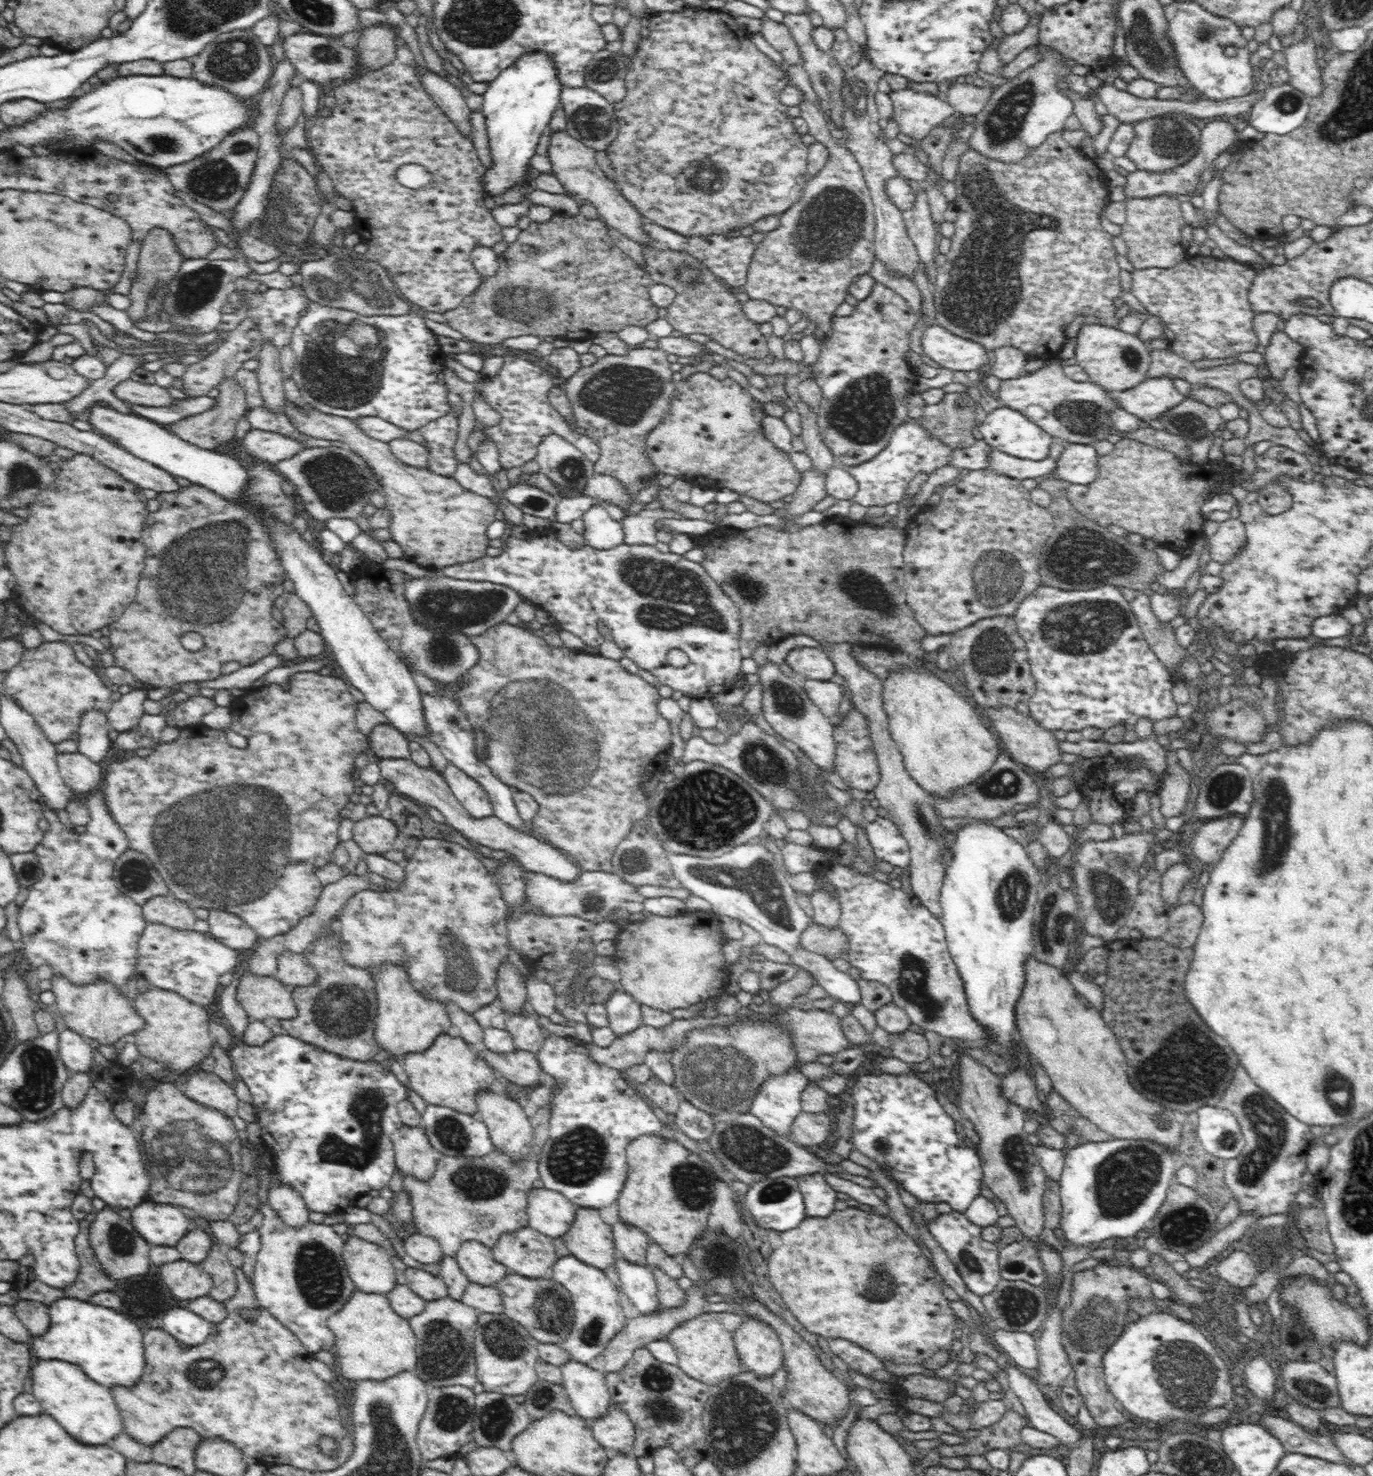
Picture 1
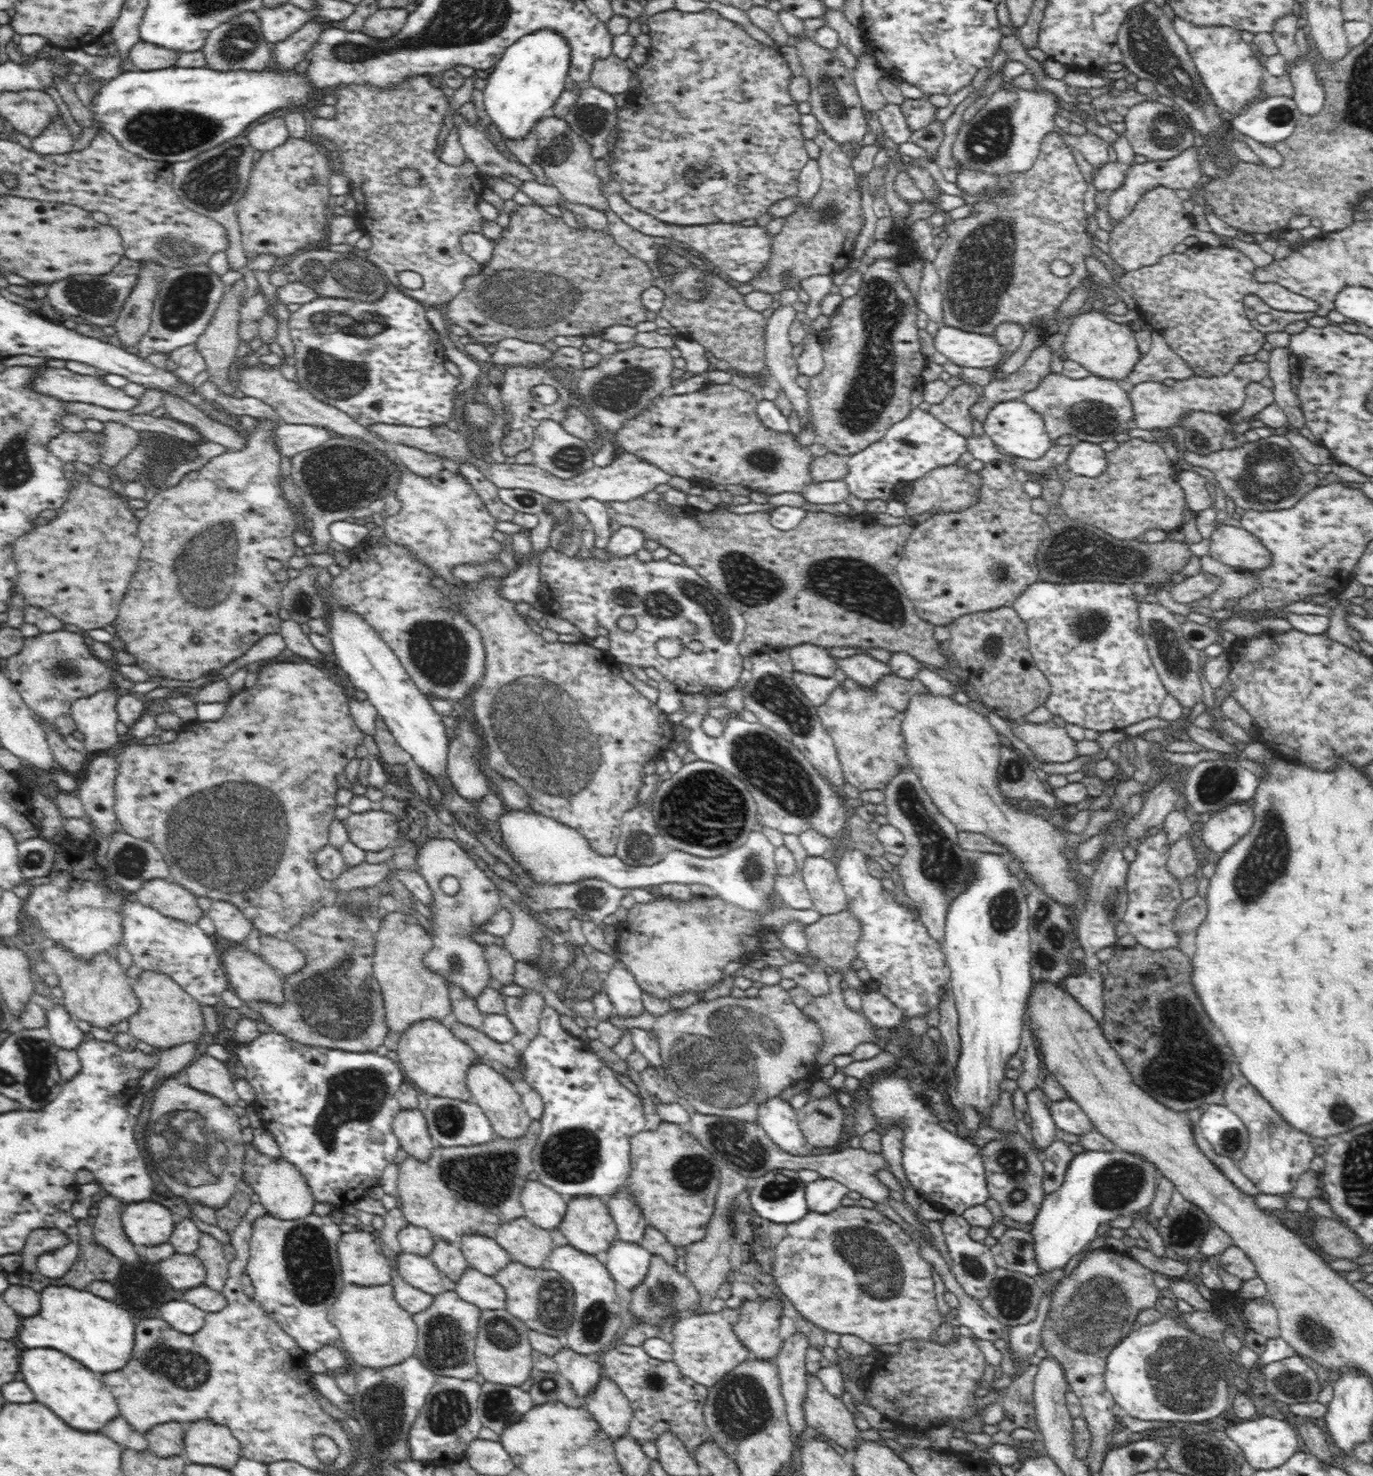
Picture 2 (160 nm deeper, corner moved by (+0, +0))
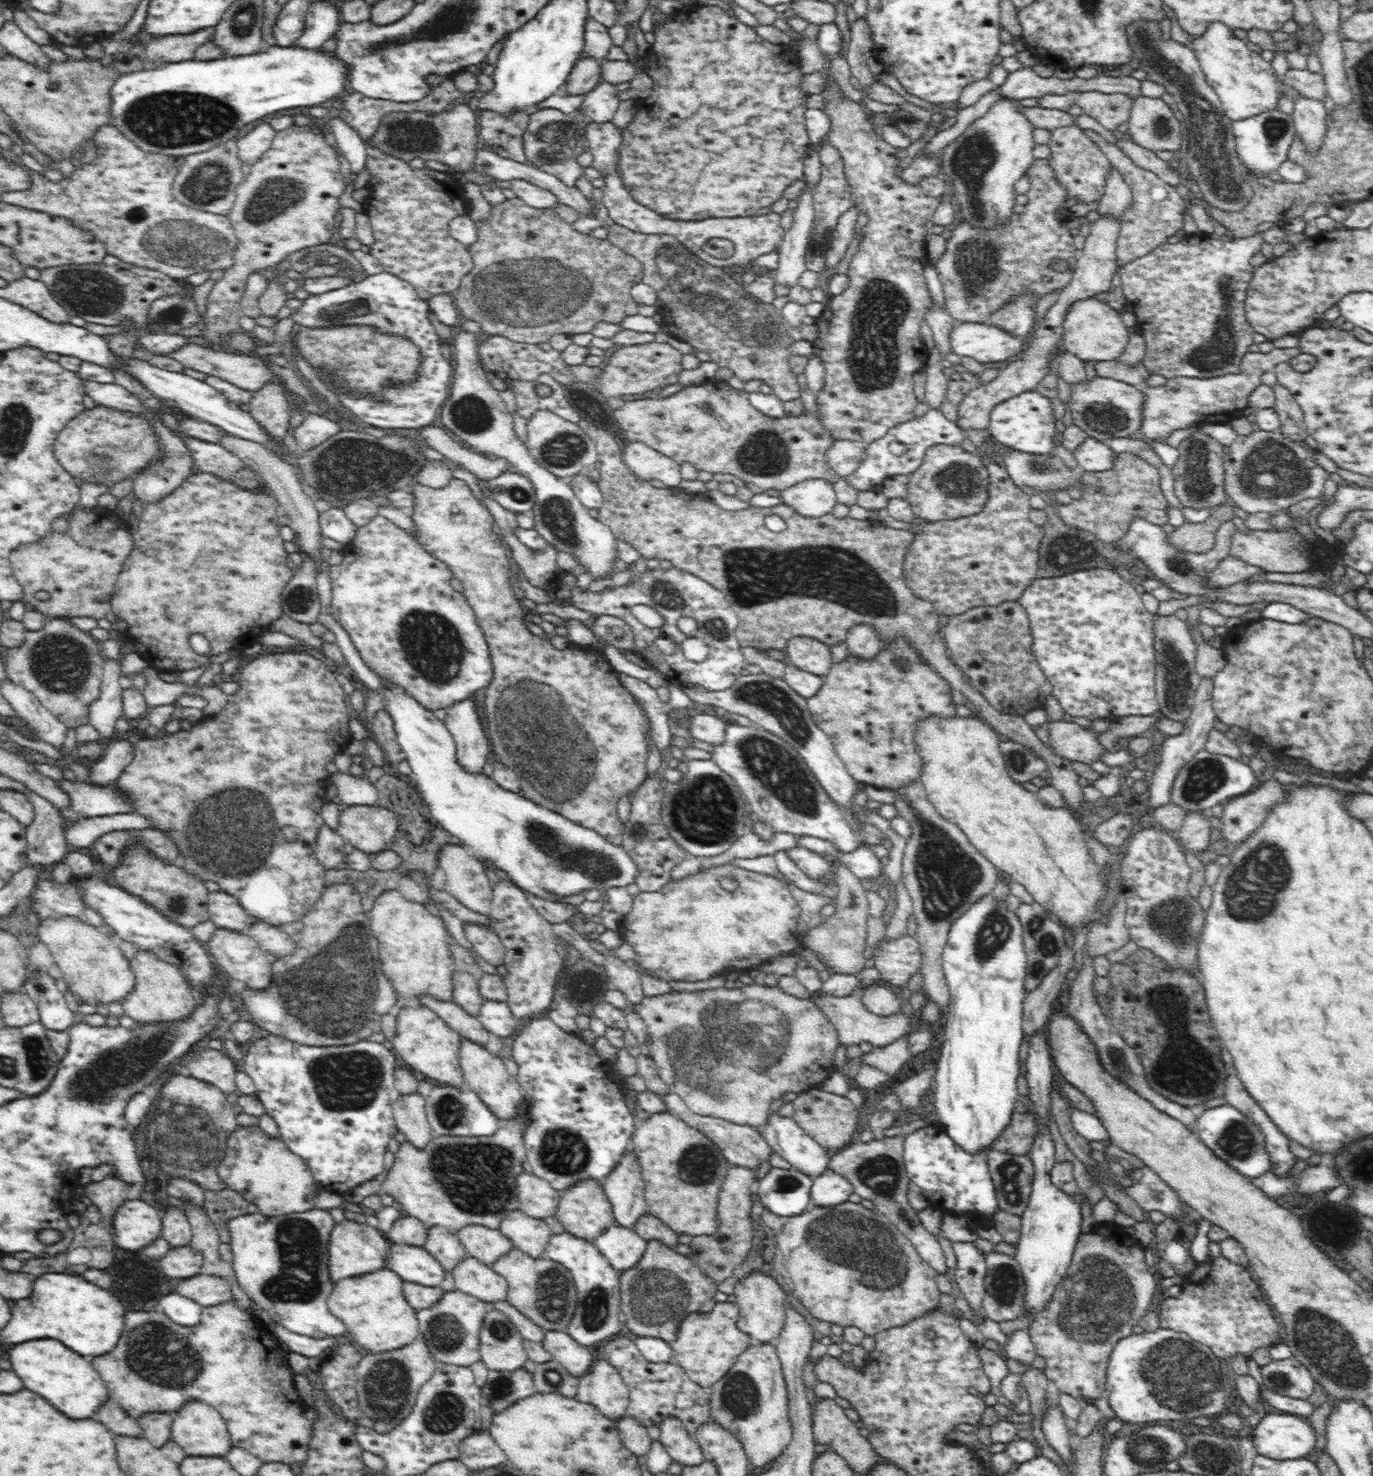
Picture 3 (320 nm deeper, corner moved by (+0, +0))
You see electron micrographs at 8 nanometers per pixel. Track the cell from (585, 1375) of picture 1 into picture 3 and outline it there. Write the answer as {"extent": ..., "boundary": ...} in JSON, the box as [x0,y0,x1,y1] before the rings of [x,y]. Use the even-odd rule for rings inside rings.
{"extent":[543,1331,592,1378],"boundary":[[[544,1331],[543,1347],[549,1352],[568,1374],[581,1378],[582,1375],[590,1371],[592,1352],[588,1347],[582,1347],[568,1335],[566,1331]]]}

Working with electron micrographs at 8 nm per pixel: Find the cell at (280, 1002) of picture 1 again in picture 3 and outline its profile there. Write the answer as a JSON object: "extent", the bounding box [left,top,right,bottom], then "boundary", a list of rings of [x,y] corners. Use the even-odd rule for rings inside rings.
{"extent":[207,927,275,991],"boundary":[[[217,927],[207,943],[208,950],[213,954],[212,958],[216,961],[218,970],[233,978],[234,984],[239,988],[263,991],[272,986],[274,977],[271,964],[275,961],[275,957],[262,950],[262,947],[251,936]]]}

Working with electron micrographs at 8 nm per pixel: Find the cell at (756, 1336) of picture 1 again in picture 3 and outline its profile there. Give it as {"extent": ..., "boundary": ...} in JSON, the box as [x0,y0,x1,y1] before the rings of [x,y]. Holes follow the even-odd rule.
{"extent":[734,1271,786,1342],"boundary":[[[752,1271],[746,1278],[741,1278],[735,1285],[734,1296],[739,1308],[737,1325],[744,1334],[760,1342],[770,1342],[783,1330],[786,1310],[786,1293],[772,1276],[762,1271]]]}

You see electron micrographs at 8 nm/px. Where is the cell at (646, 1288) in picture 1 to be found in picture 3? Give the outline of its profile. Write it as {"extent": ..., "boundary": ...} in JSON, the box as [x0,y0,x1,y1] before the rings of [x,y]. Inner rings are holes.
{"extent":[594,1224,647,1274],"boundary":[[[618,1224],[608,1227],[604,1234],[594,1240],[594,1245],[618,1274],[637,1267],[647,1250],[646,1240],[635,1230]]]}

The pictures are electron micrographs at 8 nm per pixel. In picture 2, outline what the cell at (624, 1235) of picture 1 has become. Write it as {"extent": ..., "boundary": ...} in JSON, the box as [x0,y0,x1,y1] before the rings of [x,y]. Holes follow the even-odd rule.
{"extent":[606,1184,647,1243],"boundary":[[[628,1184],[620,1187],[618,1194],[616,1194],[616,1196],[612,1196],[606,1204],[608,1204],[610,1214],[612,1215],[615,1225],[617,1226],[618,1238],[624,1242],[639,1243],[643,1239],[647,1222],[644,1215],[642,1215],[639,1208],[633,1204],[633,1200],[629,1198],[627,1193]]]}

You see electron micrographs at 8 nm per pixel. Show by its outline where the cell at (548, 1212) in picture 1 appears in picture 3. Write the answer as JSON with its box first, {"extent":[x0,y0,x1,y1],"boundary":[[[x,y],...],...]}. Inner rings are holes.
{"extent":[516,1172,560,1219],"boundary":[[[522,1172],[516,1178],[520,1209],[528,1216],[545,1219],[557,1211],[560,1192],[543,1178]]]}

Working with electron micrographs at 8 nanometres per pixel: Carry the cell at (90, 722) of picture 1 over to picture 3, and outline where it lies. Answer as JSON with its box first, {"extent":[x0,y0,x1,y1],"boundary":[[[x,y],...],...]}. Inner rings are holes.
{"extent":[88,657,123,738],"boundary":[[[105,657],[100,696],[88,708],[88,723],[99,732],[100,738],[112,738],[115,722],[123,714],[123,690],[120,685],[120,664]]]}

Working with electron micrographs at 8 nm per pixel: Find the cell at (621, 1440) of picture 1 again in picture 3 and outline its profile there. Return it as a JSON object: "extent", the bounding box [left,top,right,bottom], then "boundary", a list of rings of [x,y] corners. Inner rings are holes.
{"extent":[576,1360,629,1423],"boundary":[[[596,1360],[590,1371],[582,1375],[576,1396],[578,1401],[591,1404],[611,1422],[618,1423],[629,1408],[629,1390],[620,1374],[607,1360]]]}

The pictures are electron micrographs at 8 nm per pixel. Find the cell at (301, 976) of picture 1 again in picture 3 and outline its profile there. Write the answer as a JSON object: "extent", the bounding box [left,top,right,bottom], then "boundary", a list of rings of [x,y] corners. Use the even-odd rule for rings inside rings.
{"extent":[242,920,295,957],"boundary":[[[257,920],[249,927],[246,927],[242,933],[251,936],[262,950],[272,954],[275,957],[288,957],[294,950],[295,944],[281,927],[270,925],[264,921]]]}

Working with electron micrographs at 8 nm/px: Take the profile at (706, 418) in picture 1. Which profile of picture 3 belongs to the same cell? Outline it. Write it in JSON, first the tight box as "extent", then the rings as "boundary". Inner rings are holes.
{"extent":[614,382,837,491],"boundary":[[[702,382],[700,385],[689,385],[684,387],[679,392],[676,392],[672,396],[665,398],[658,398],[653,395],[650,397],[646,397],[643,399],[630,399],[628,402],[625,402],[623,406],[618,408],[616,412],[614,412],[614,419],[618,421],[620,424],[620,428],[622,428],[622,432],[624,432],[623,436],[625,436],[625,440],[629,440],[629,442],[638,442],[644,443],[645,446],[652,448],[654,451],[660,452],[662,455],[668,456],[668,458],[676,461],[677,463],[682,464],[683,462],[689,462],[696,468],[696,470],[706,470],[706,472],[713,473],[724,473],[724,474],[733,474],[734,476],[738,476],[738,478],[742,478],[742,480],[748,484],[754,484],[754,486],[758,486],[758,488],[762,488],[763,491],[776,490],[776,491],[787,491],[787,488],[795,486],[795,484],[802,483],[804,479],[824,479],[835,483],[837,481],[836,473],[830,469],[830,465],[826,463],[826,450],[834,444],[834,438],[829,434],[828,430],[825,430],[824,426],[821,426],[820,417],[816,410],[810,411],[809,413],[802,413],[800,416],[791,416],[788,417],[784,415],[782,418],[770,418],[766,413],[760,412],[756,410],[754,406],[751,405],[749,401],[749,394],[744,391],[744,389],[737,390],[733,387],[730,387],[728,384],[724,384],[722,388],[718,387],[716,384],[712,384],[709,382]]]}

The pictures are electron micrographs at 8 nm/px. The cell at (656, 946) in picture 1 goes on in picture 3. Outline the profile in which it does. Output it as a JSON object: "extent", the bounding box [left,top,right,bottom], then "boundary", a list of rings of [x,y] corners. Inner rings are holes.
{"extent":[617,862,802,982],"boundary":[[[730,862],[700,869],[698,873],[681,880],[671,879],[656,892],[640,891],[633,897],[630,912],[622,916],[617,932],[632,946],[635,957],[631,962],[642,967],[646,976],[667,982],[702,982],[716,974],[757,968],[774,956],[792,954],[796,951],[798,939],[802,941],[797,933],[800,912],[788,883],[766,873],[737,867]],[[722,876],[732,876],[738,880],[738,888],[732,892],[720,888]]]}

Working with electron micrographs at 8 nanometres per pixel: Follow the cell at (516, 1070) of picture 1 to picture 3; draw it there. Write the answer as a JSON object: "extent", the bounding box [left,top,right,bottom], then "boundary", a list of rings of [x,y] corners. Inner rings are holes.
{"extent":[423,1000,489,1046],"boundary":[[[448,1000],[447,1003],[436,1003],[436,1001],[423,1001],[423,1006],[427,1007],[429,1010],[432,1010],[435,1014],[438,1014],[444,1022],[446,1022],[446,1025],[449,1028],[452,1028],[452,1030],[458,1032],[460,1034],[461,1039],[463,1040],[466,1038],[468,1041],[477,1044],[480,1044],[481,1046],[486,1046],[489,1042],[489,1034],[488,1031],[486,1031],[483,1028],[483,1025],[477,1020],[475,1016],[471,1016],[462,1006],[459,1006],[456,1002],[453,1000]]]}

